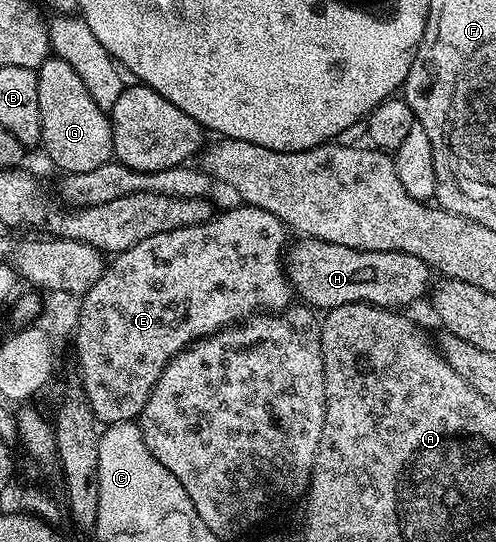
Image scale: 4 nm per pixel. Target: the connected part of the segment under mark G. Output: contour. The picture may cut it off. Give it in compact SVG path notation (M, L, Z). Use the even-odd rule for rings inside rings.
M50 55L44 60L40 68L36 69L37 85L39 86L39 118L41 119L40 147L45 148L49 160L55 167L61 168L62 173L86 172L95 170L95 166L103 166L108 160L114 159L113 155L113 125L110 117L99 106L95 106L95 98L83 86L83 78L75 74L75 70L63 62L63 58Z

